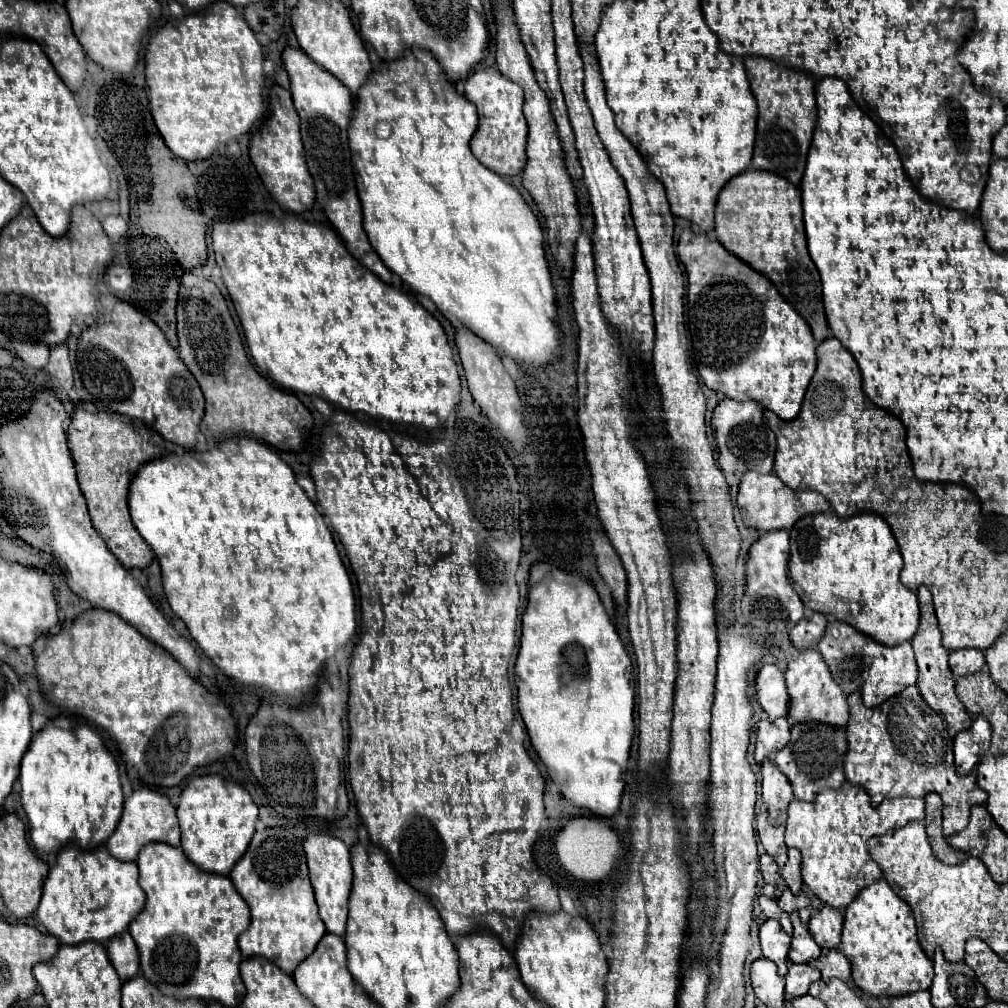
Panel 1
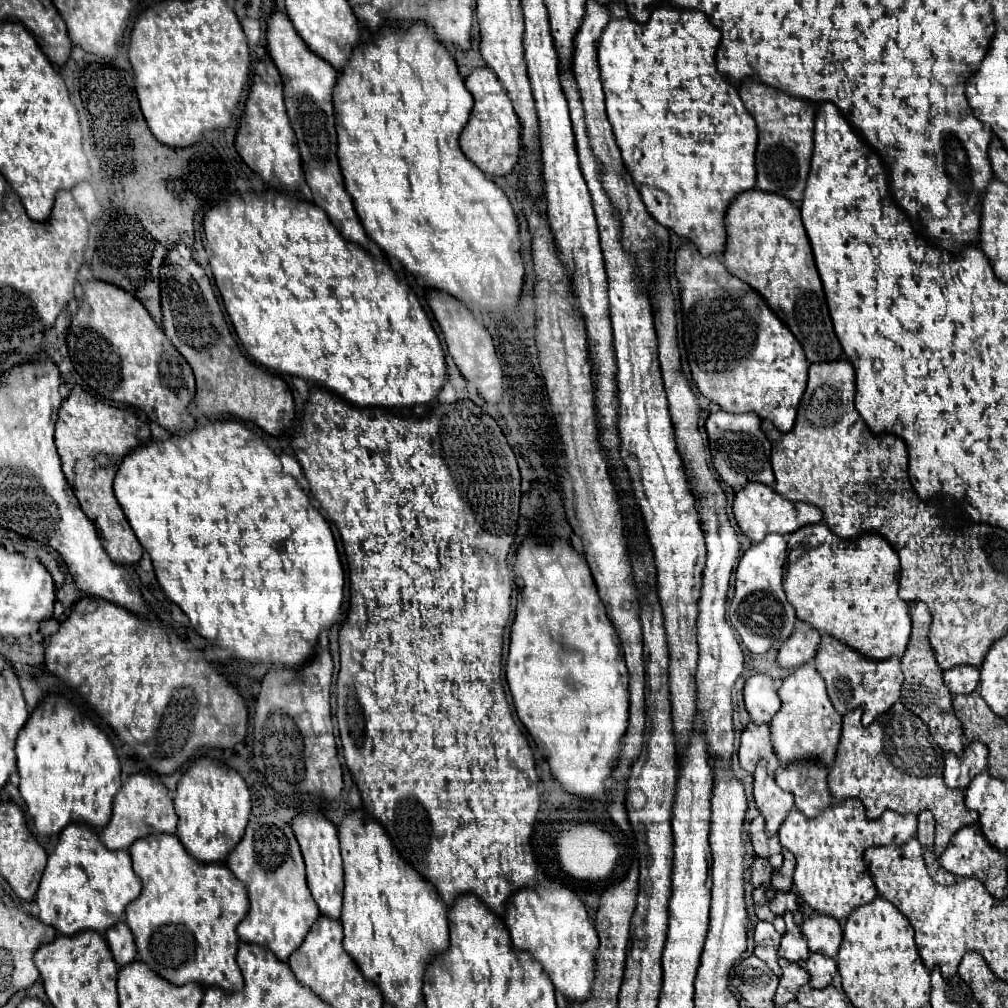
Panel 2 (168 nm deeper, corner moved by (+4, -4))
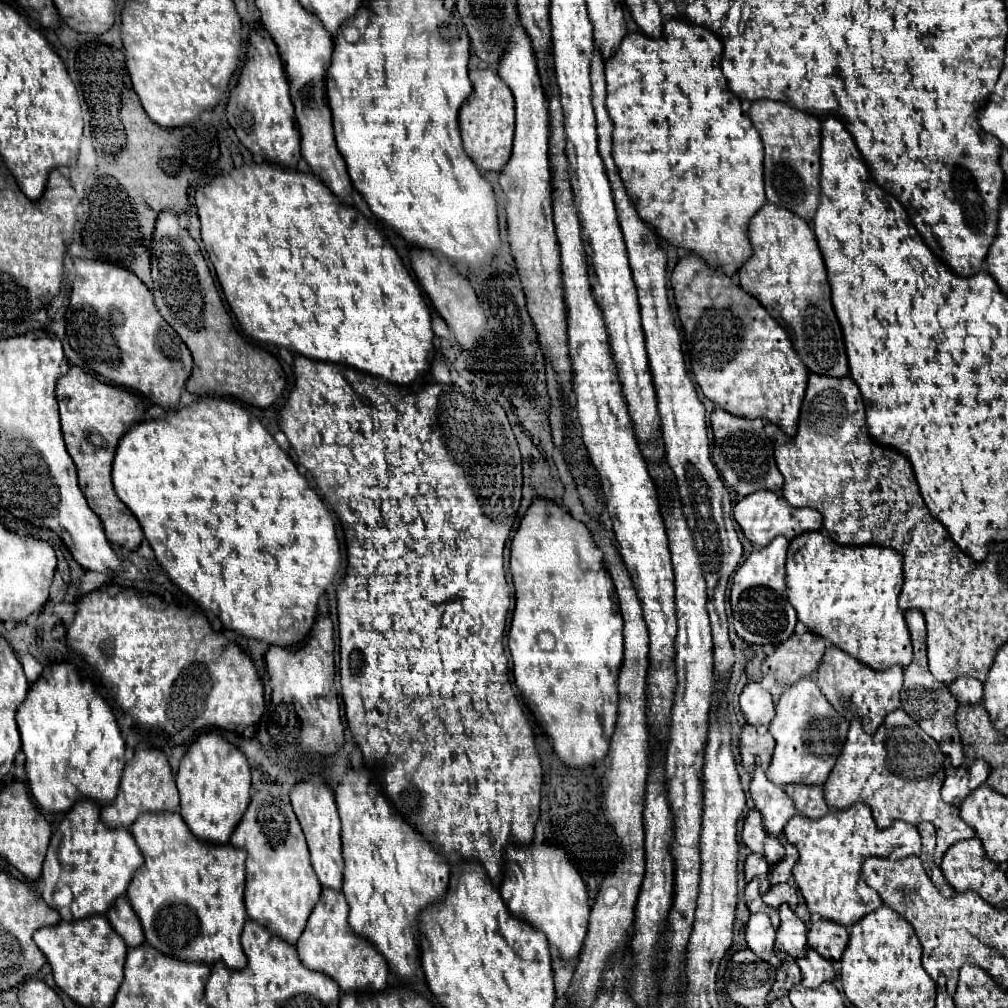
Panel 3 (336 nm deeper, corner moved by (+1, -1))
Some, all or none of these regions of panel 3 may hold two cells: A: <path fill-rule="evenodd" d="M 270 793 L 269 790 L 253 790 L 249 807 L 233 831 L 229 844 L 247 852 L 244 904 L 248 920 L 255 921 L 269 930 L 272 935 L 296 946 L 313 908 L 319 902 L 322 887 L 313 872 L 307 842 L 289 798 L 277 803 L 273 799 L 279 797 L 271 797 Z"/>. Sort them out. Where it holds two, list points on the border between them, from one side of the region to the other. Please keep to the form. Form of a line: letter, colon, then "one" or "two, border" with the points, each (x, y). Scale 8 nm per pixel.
A: one

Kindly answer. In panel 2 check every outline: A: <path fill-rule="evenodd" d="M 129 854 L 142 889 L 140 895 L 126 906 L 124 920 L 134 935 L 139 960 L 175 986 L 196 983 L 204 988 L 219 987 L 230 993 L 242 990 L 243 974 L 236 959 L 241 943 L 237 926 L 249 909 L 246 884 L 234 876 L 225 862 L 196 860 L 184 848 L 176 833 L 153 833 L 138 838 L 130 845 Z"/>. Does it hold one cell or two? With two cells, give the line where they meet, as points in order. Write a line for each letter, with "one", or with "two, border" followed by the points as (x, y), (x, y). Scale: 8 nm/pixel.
A: one

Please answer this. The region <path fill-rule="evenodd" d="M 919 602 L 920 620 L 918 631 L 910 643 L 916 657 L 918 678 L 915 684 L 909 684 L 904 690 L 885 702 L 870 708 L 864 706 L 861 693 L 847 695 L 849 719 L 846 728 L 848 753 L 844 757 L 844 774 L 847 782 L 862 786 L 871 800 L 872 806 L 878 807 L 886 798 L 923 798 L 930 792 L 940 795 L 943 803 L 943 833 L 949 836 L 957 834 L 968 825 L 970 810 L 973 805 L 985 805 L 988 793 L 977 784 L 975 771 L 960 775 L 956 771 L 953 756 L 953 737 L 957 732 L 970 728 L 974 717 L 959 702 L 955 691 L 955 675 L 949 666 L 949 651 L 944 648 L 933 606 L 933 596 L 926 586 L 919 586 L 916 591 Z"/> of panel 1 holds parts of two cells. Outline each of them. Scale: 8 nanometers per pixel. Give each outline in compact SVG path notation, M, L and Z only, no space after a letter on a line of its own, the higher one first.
M919 586L916 595L919 602L920 620L918 631L909 640L914 649L917 663L918 678L916 685L930 708L944 717L950 736L955 737L957 732L972 726L974 717L966 711L964 704L959 702L958 695L956 695L955 675L949 666L949 651L944 648L942 642L933 606L933 596L926 586Z
M909 684L904 690L885 702L870 708L864 706L861 693L847 695L849 704L849 719L846 728L848 753L844 757L844 774L847 782L862 786L871 800L872 806L878 807L886 798L923 798L930 792L940 795L943 803L943 833L949 836L957 834L968 825L970 810L973 805L985 805L988 793L977 784L975 771L960 775L956 771L953 756L953 737L948 733L948 727L939 712L934 712L925 702L918 686Z

